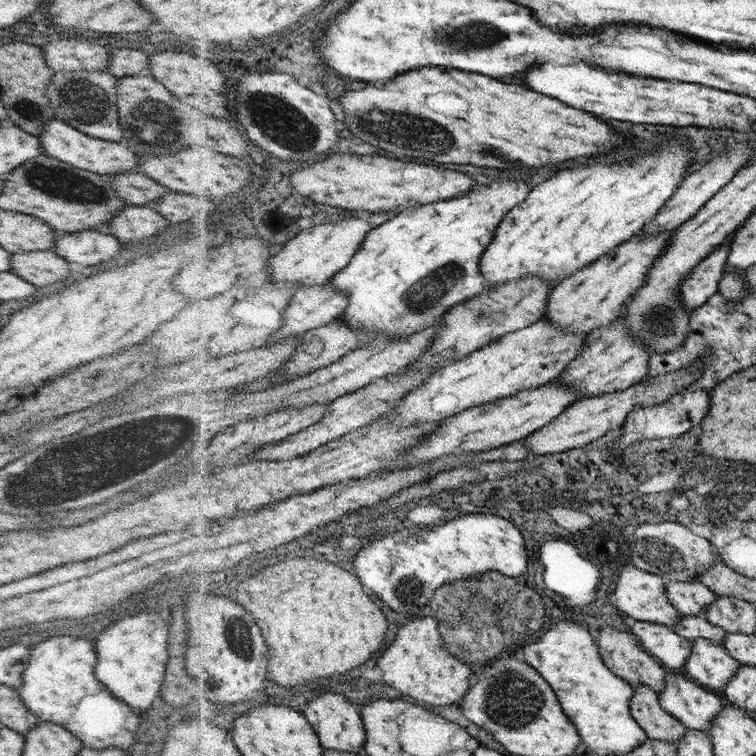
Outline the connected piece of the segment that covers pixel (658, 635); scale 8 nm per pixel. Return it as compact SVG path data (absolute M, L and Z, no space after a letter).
M637 620L634 622L631 634L638 640L638 645L644 652L657 659L669 671L683 672L683 668L691 653L691 641L674 632L673 628L654 622Z

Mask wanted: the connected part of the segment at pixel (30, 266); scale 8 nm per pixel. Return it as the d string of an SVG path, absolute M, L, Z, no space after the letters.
M31 250L30 252L10 253L10 271L31 282L35 287L54 285L71 279L73 265L69 264L54 250Z

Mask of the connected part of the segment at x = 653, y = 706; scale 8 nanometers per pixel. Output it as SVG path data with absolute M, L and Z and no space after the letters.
M643 684L636 686L635 696L631 698L629 705L631 714L646 731L648 737L677 744L687 734L688 728L663 709L658 693L648 686Z

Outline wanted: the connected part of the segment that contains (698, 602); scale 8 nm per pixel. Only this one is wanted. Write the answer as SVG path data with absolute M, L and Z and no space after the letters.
M699 579L686 582L666 580L666 584L667 597L683 616L704 615L707 606L711 606L716 599L715 592Z

